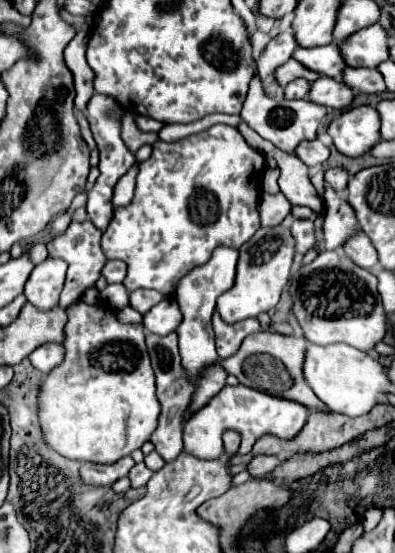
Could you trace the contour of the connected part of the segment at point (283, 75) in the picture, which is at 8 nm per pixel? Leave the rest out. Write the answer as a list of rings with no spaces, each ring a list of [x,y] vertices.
[[[289,59],[285,65],[277,67],[277,71],[275,71],[275,81],[277,81],[281,87],[285,87],[289,81],[293,81],[293,79],[297,79],[297,77],[303,77],[303,79],[307,79],[307,81],[315,81],[315,79],[321,77],[321,75],[305,69],[305,67],[303,67],[301,63],[297,63],[295,59]]]

